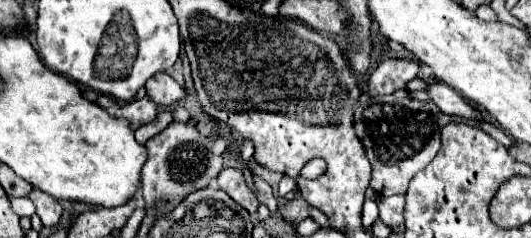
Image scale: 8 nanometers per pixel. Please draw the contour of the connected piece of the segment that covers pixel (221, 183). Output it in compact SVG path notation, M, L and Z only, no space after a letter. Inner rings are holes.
M222 169L222 173L218 175L216 179L216 185L226 191L238 205L242 205L252 217L258 217L256 215L256 209L258 209L258 199L256 195L248 189L246 181L244 181L244 175L242 175L242 169Z

